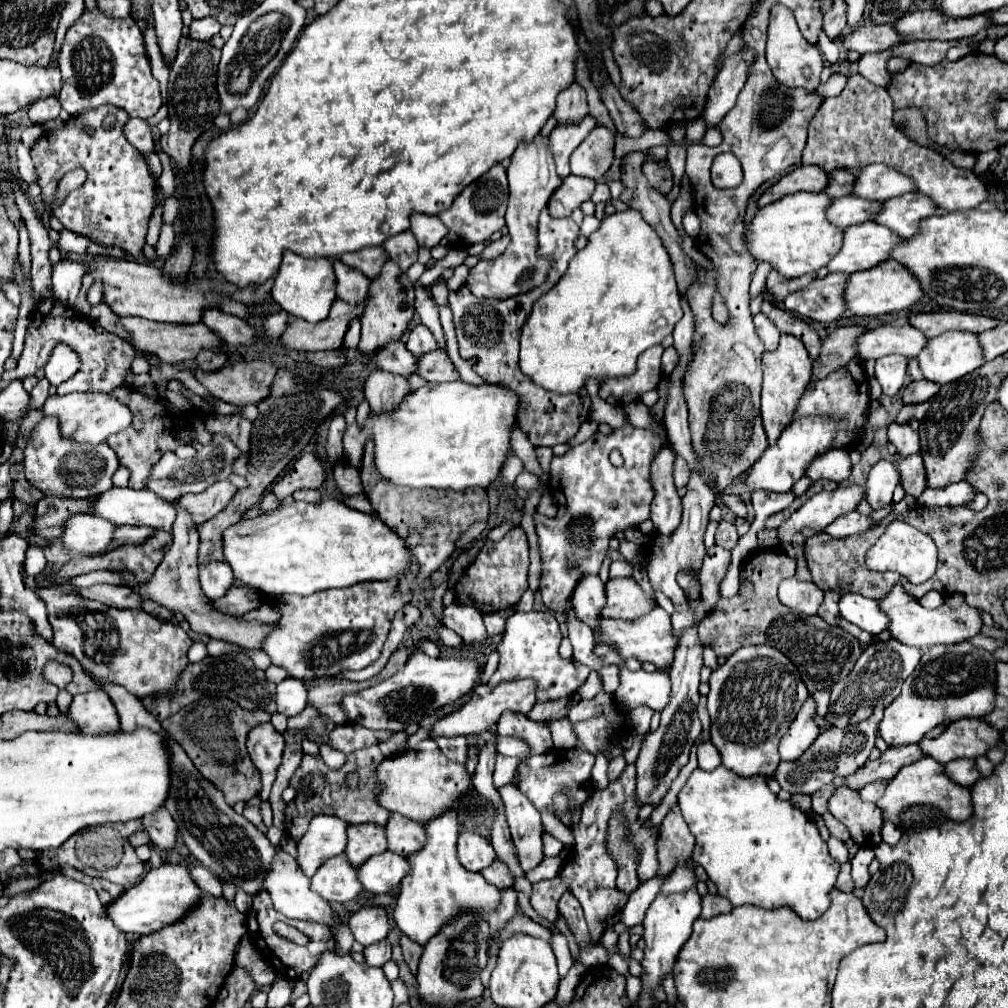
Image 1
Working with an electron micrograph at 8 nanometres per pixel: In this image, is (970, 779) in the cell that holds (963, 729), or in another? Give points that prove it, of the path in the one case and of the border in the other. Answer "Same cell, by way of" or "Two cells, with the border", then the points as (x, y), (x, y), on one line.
Two cells, with the border (945, 765), (947, 763), (951, 763), (951, 761), (962, 758), (975, 759)

